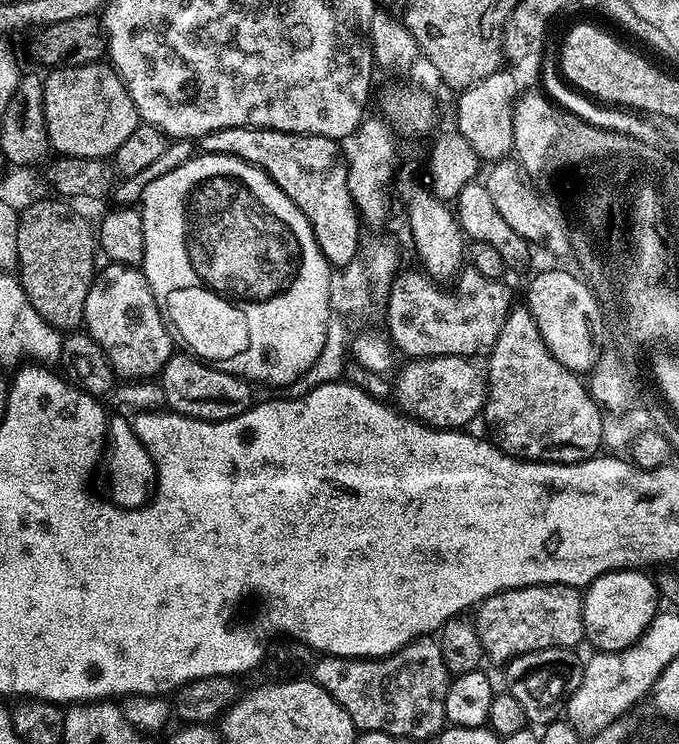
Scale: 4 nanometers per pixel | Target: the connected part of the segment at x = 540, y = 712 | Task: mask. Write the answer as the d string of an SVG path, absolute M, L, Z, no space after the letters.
M547 648L527 652L508 661L503 669L508 679L506 691L518 698L522 710L526 710L529 725L543 726L557 719L565 707L566 697L578 690L584 677L585 661L579 660L576 654L571 648Z

